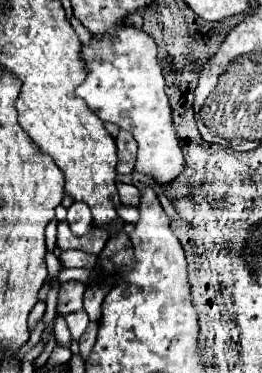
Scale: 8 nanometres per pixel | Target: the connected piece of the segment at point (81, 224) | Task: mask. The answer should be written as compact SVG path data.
M74 202L70 208L68 208L68 226L72 230L72 234L76 236L84 236L92 230L92 214L90 214L90 208L82 202Z

